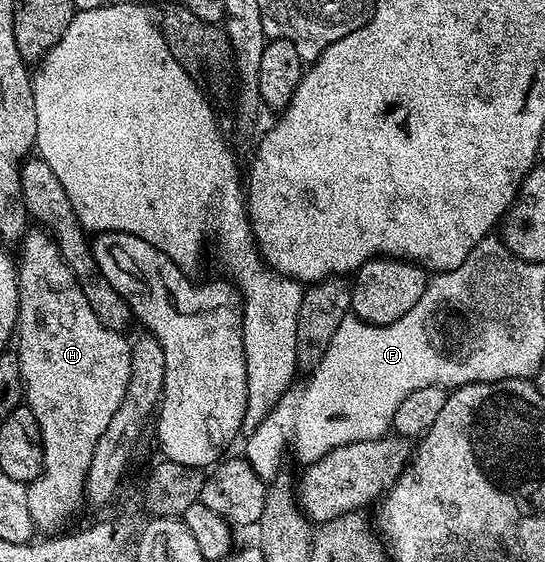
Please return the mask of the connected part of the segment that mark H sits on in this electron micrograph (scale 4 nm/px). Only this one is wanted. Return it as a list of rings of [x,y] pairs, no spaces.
[[[31,229],[20,240],[22,246],[22,262],[17,263],[18,272],[18,321],[16,323],[16,346],[18,342],[18,350],[16,349],[16,357],[18,359],[18,367],[24,379],[24,402],[29,406],[32,416],[36,418],[38,431],[42,437],[42,471],[35,482],[27,485],[27,506],[28,512],[31,513],[33,525],[42,532],[54,532],[59,529],[58,526],[65,518],[70,517],[76,510],[78,505],[84,502],[84,487],[86,484],[86,473],[90,467],[92,460],[92,452],[96,448],[96,444],[100,440],[100,436],[104,432],[104,428],[108,428],[108,420],[112,420],[112,416],[116,412],[116,408],[120,408],[120,400],[124,398],[124,392],[128,386],[128,372],[130,371],[130,348],[131,343],[122,339],[123,335],[117,330],[110,330],[104,324],[100,324],[100,320],[96,316],[96,312],[92,312],[92,304],[88,304],[88,300],[82,291],[82,285],[76,280],[76,276],[71,272],[70,265],[62,259],[60,252],[56,248],[53,238],[41,229]]]

